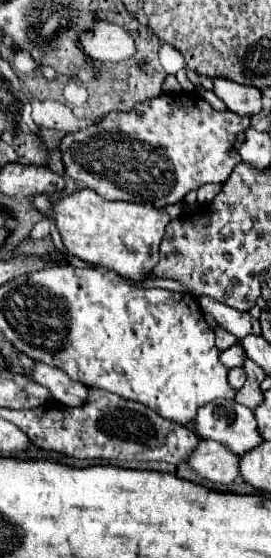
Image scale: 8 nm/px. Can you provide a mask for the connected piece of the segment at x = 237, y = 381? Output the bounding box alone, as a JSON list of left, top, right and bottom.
[228,368,246,388]

